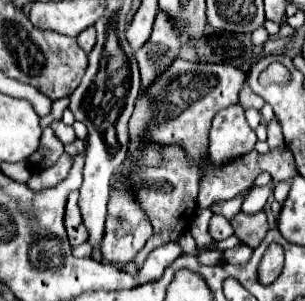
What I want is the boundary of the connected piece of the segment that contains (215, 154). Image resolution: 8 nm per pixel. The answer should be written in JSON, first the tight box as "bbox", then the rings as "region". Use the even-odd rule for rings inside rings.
{"bbox":[210,105,256,169],"region":[[[240,105],[228,107],[214,117],[210,129],[210,163],[214,169],[254,149],[256,133],[250,129]]]}

